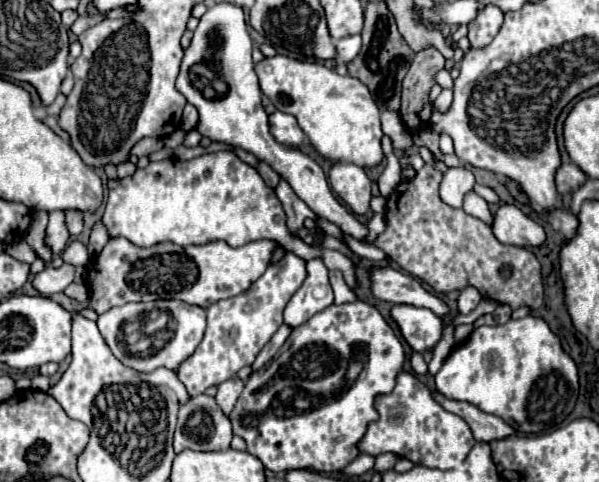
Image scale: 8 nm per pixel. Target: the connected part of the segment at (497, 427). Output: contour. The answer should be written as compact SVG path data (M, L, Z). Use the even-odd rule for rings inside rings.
M436 390L432 392L434 400L448 412L460 416L472 430L474 438L478 442L490 442L490 440L500 440L506 438L510 434L514 434L514 428L508 426L502 418L494 416L494 414L486 414L482 410L478 410L478 406L470 404L470 402L460 402L460 400L450 400L444 394L438 394Z

